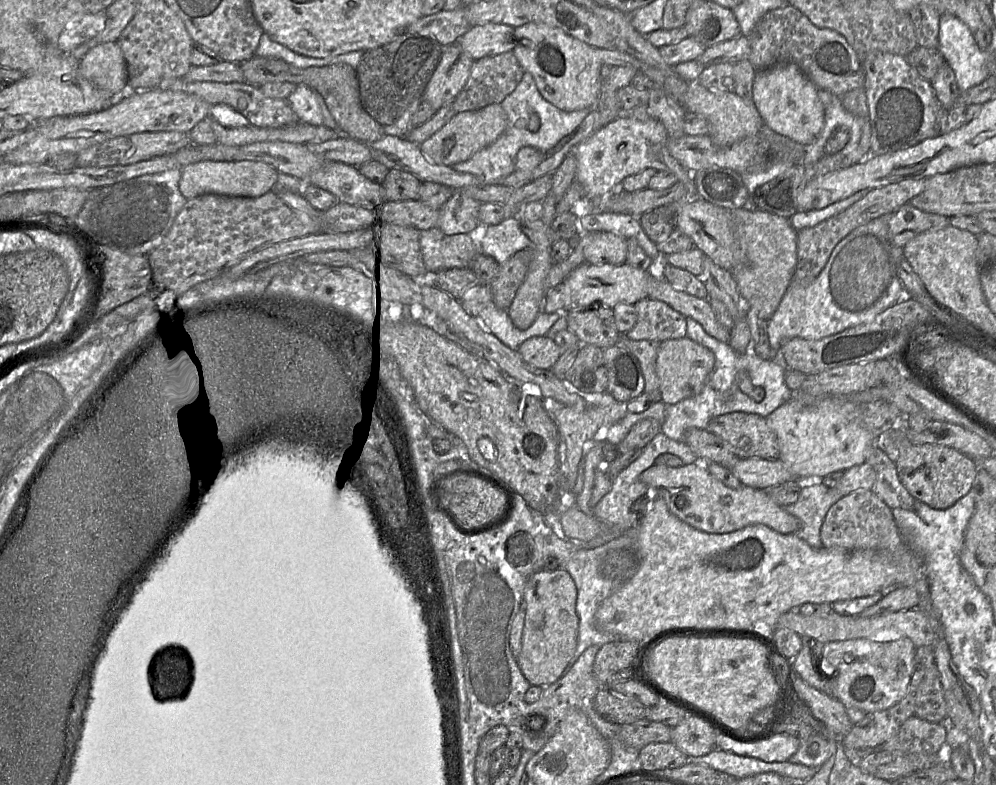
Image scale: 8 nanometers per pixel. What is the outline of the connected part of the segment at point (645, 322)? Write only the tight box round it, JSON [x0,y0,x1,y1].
[625,297,688,342]

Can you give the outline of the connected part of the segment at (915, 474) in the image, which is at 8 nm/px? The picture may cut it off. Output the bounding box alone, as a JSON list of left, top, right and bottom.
[895,445,977,509]

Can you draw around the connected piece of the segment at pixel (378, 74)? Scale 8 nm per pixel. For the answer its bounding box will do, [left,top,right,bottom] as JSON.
[356,33,443,126]

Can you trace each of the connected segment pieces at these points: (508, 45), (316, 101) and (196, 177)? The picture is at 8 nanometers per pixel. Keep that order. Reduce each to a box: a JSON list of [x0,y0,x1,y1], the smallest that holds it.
[[456,23,514,61],[286,84,336,129],[179,161,278,200]]

